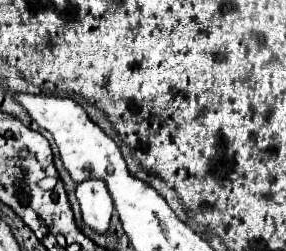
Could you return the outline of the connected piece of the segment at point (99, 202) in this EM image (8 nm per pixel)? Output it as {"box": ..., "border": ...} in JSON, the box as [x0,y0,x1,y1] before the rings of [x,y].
{"box":[75,180,113,234],"border":[[[85,180],[75,190],[77,200],[81,204],[83,222],[95,232],[105,234],[109,230],[111,214],[113,214],[113,202],[111,196],[103,184],[103,180]]]}

